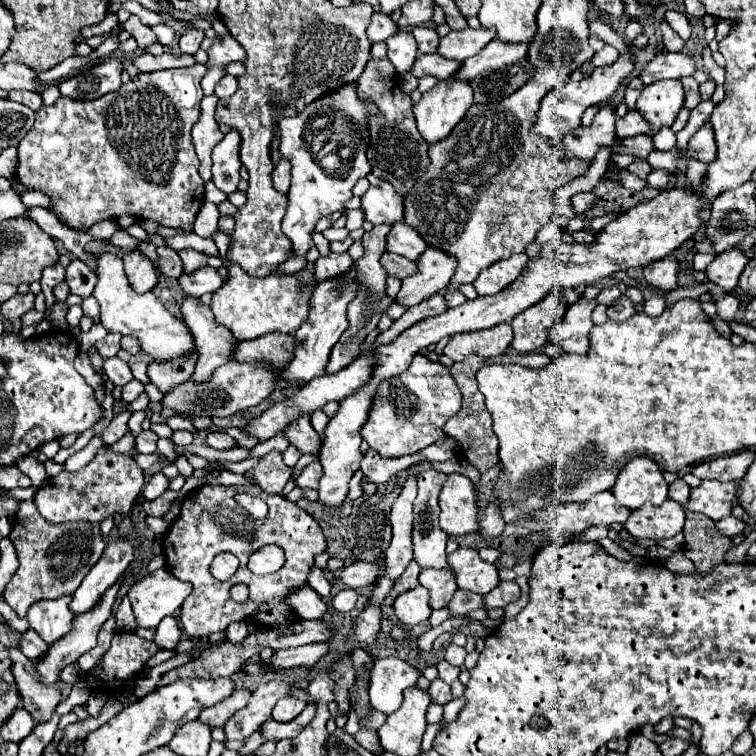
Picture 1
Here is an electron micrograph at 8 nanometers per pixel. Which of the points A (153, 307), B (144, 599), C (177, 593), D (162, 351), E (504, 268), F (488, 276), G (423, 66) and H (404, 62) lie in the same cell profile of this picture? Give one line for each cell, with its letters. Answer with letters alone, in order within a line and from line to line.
A D
B C
E F
G
H

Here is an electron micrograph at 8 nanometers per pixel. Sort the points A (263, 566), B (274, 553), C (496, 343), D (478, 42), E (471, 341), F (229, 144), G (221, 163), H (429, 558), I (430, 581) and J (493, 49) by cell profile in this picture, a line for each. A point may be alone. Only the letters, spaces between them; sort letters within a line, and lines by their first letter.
A B
C E
D
F G
H
I
J

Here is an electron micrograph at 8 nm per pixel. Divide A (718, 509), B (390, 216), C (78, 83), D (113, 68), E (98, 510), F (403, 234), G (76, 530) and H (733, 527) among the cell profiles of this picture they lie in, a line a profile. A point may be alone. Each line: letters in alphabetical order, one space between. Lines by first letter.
A
B
C D
E
F
G
H

